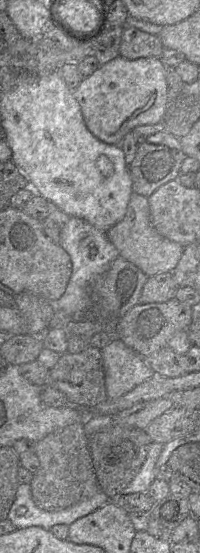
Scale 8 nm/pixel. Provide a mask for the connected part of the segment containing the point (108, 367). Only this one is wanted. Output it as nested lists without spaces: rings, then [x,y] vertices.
[[[113,338],[101,351],[108,399],[125,395],[154,374],[145,358],[119,338]]]

